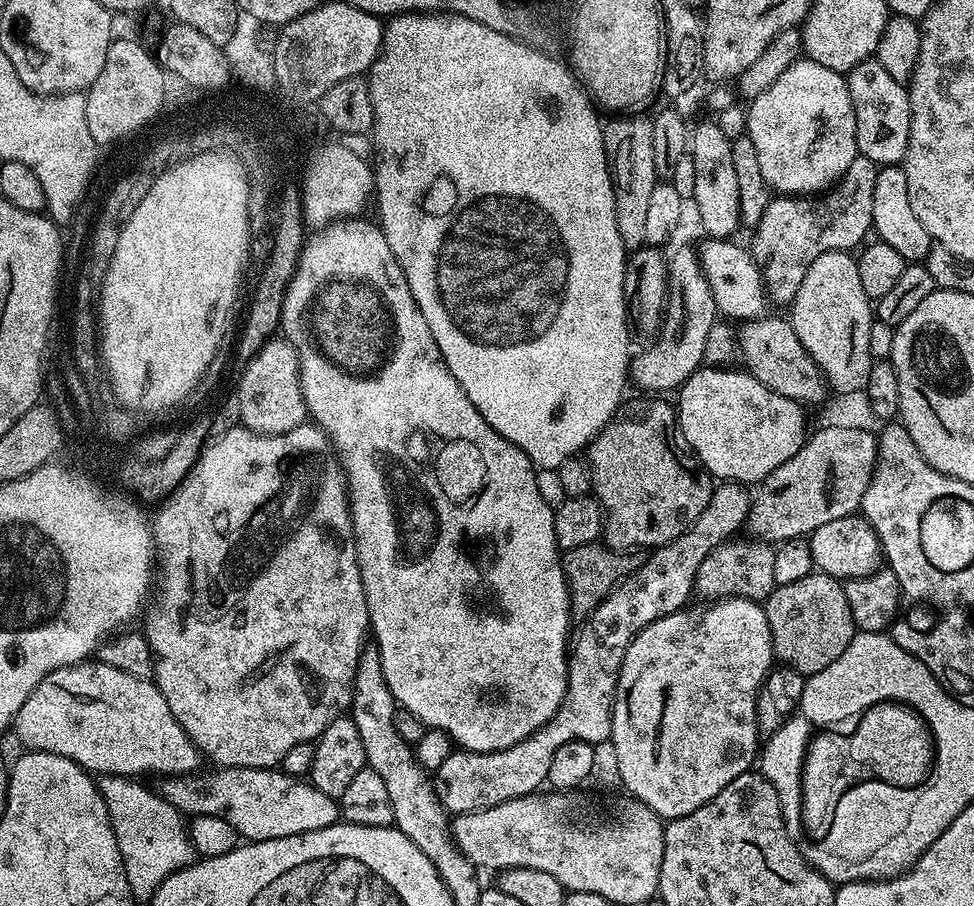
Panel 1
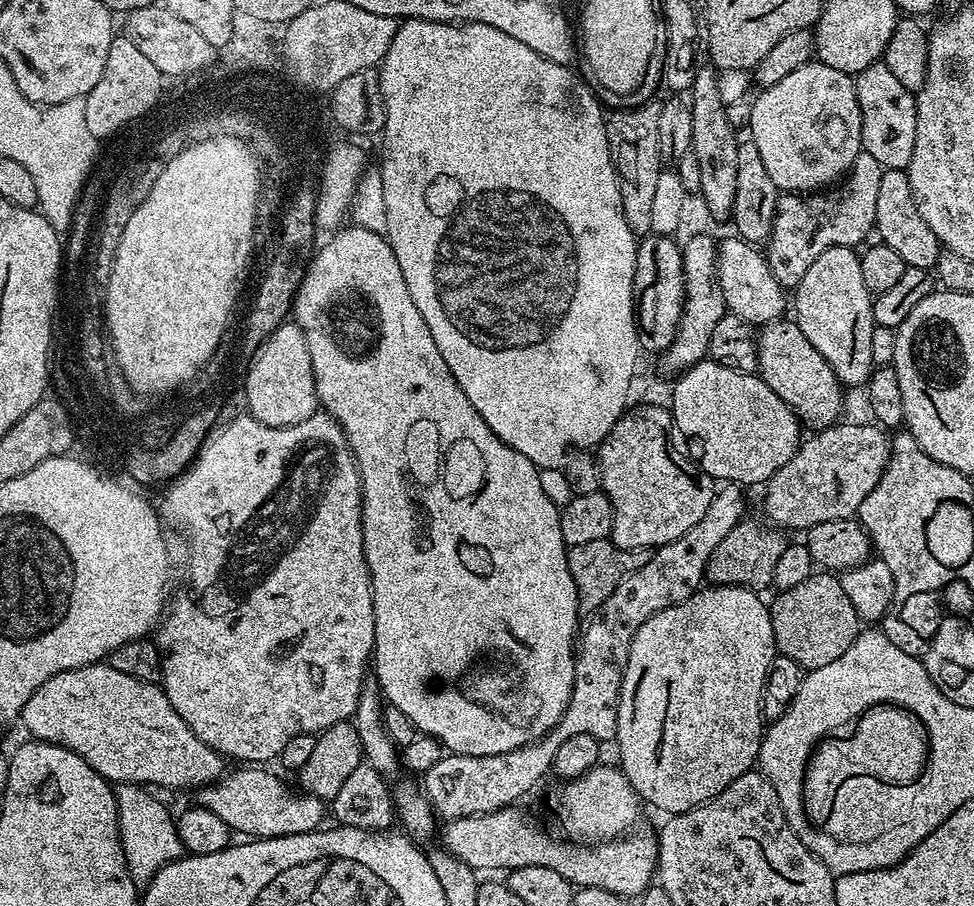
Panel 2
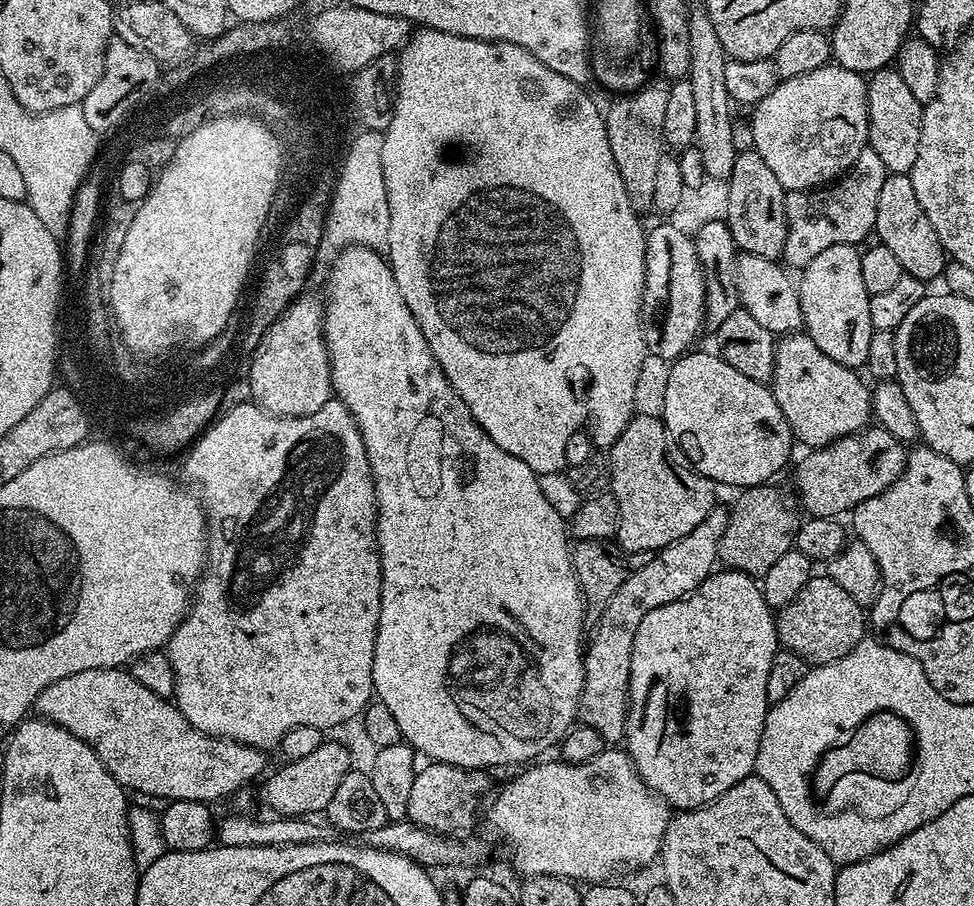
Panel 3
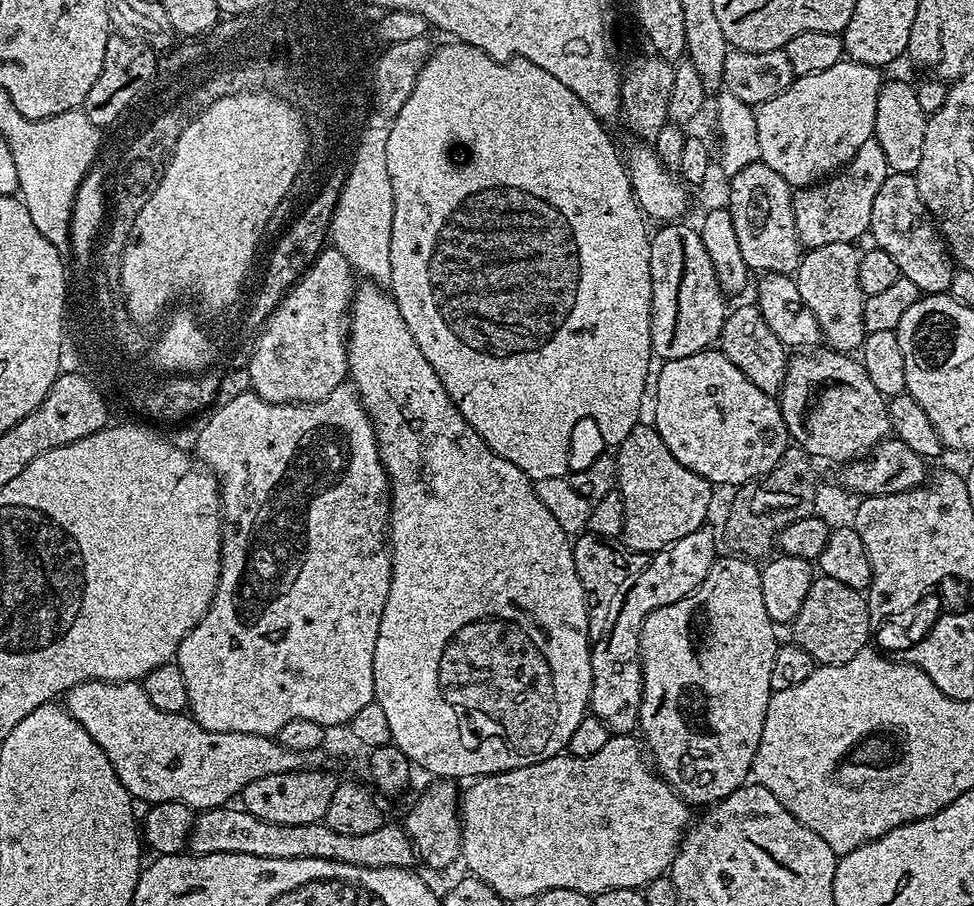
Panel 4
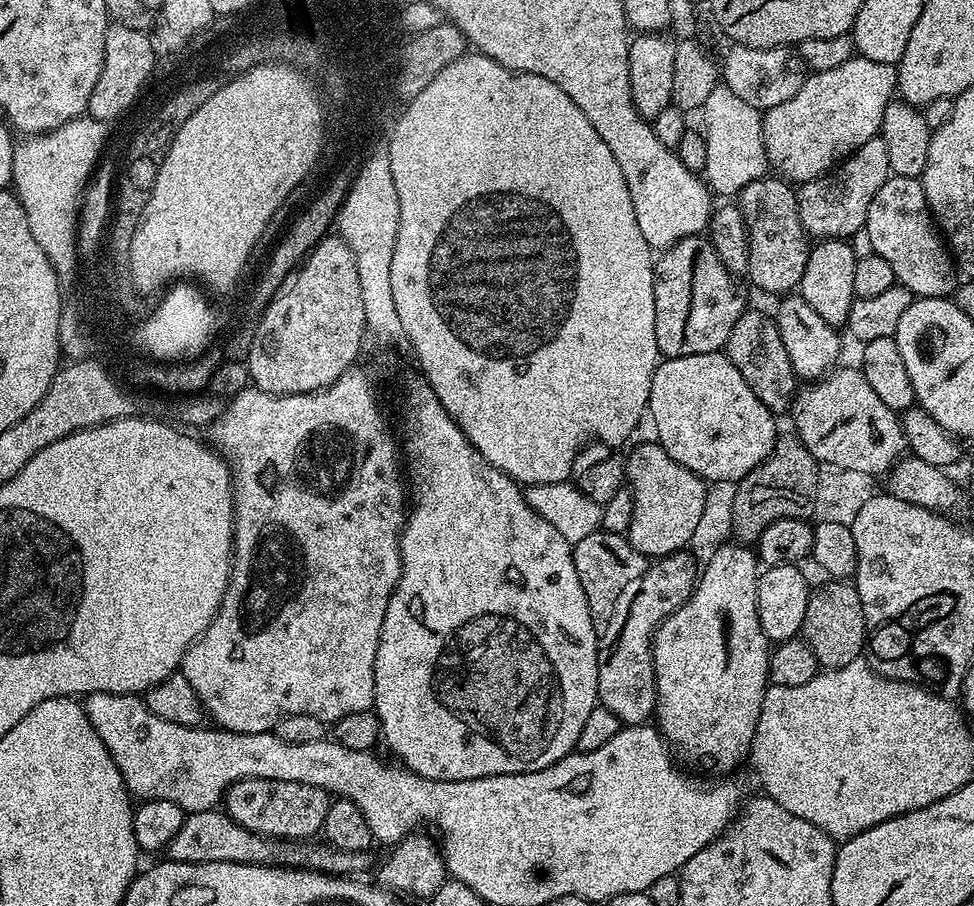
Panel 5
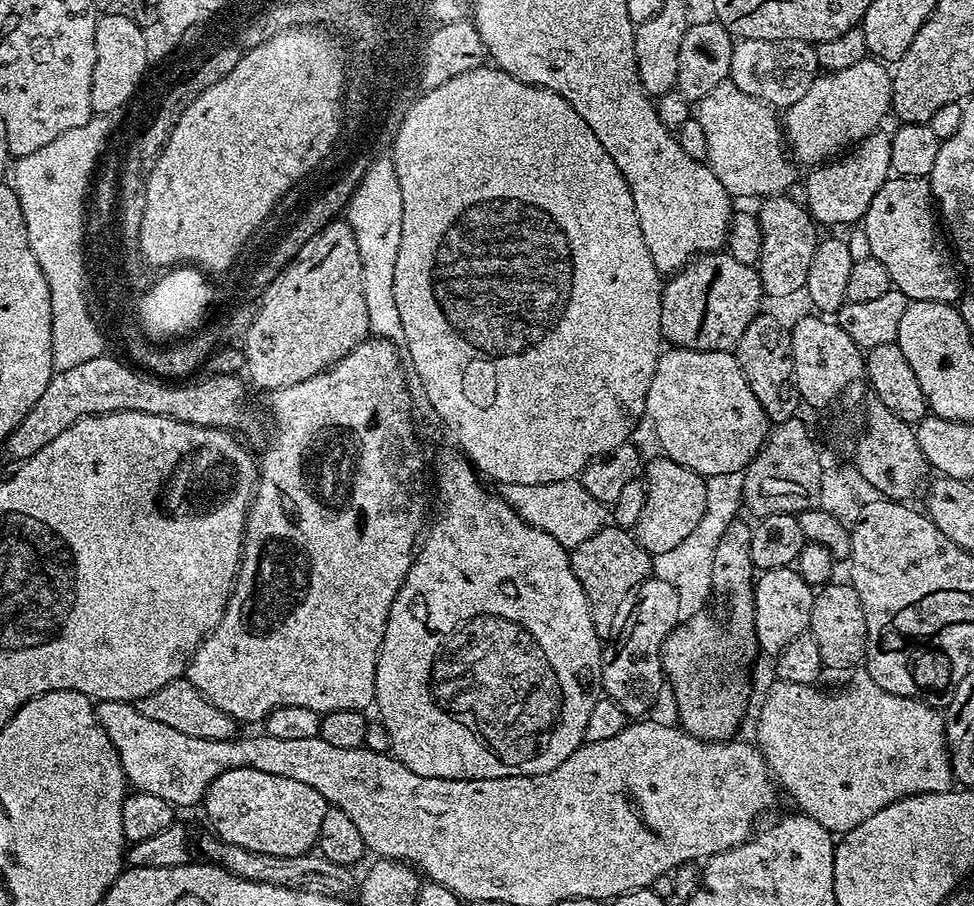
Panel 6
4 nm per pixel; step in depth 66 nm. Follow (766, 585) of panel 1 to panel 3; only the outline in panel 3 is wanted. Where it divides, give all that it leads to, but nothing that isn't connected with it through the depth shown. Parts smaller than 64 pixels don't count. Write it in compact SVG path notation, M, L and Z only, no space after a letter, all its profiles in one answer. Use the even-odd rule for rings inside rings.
M769 482L766 484L759 484L756 488L746 488L739 493L740 496L737 498L733 504L730 504L728 508L728 521L726 522L726 530L722 530L722 538L718 542L718 560L725 569L731 570L733 572L745 572L750 577L762 578L766 574L766 570L770 570L770 566L774 566L774 562L778 562L778 558L782 558L782 554L793 551L794 545L796 543L796 529L800 527L802 523L801 513L798 511L796 513L796 508L794 505L788 501L788 496L780 488L775 488L775 483Z

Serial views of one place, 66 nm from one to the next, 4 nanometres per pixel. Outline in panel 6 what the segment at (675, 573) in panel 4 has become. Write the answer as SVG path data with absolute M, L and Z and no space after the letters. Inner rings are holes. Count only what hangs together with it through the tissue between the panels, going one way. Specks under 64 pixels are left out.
M657 578L642 581L618 606L614 626L610 626L610 634L600 653L600 686L603 695L618 702L630 718L647 717L652 703L660 696L660 687L665 687L660 651L664 639L679 623L678 594L674 586Z

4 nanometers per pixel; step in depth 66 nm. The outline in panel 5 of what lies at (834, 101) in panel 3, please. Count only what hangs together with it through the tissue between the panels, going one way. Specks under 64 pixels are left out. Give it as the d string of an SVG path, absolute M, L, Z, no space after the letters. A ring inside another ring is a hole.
M856 54L834 70L811 73L792 98L763 113L769 165L788 182L813 180L831 172L862 142L878 135L886 106L898 92L896 70L895 64L870 62Z

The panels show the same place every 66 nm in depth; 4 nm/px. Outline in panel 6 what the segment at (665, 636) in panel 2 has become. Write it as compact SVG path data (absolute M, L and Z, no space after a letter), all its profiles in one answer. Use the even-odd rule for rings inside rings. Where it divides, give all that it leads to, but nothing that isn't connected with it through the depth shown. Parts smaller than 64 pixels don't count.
M737 518L730 522L719 539L719 543L714 553L713 582L712 591L714 593L714 603L707 610L703 610L684 623L679 623L672 629L672 633L664 639L664 645L660 651L660 667L664 670L665 681L672 684L672 696L676 699L676 716L679 727L688 732L698 740L730 740L737 735L740 723L744 720L744 712L749 707L749 671L758 655L758 645L756 643L756 631L754 630L754 569L750 558L750 538L752 537L752 524L744 521L744 518Z

